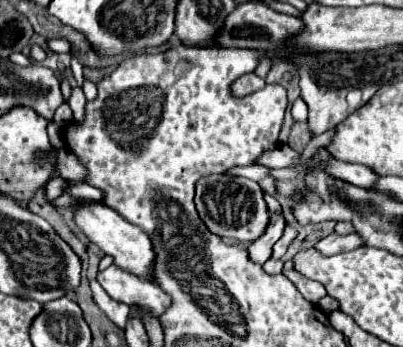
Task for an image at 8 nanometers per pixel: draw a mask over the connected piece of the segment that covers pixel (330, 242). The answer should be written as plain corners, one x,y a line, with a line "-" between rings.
330,234
330,236
322,238
314,248
316,248
322,256
330,256
330,254
354,250
354,246
362,246
362,244
364,244
364,242
358,238
358,234
348,234
348,236

